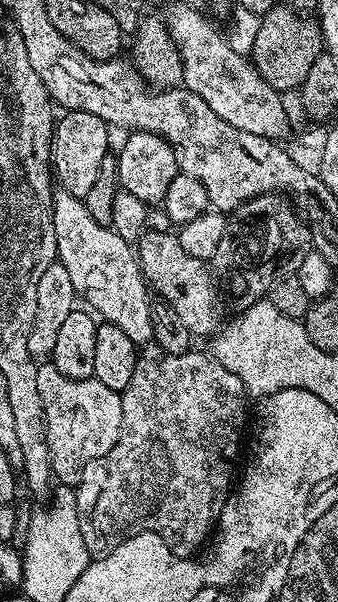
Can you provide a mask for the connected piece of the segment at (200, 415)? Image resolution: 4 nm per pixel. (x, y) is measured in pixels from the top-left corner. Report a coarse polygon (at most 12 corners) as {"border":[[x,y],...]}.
{"border":[[209,353],[139,357],[74,490],[91,559],[207,545],[248,395]]}

